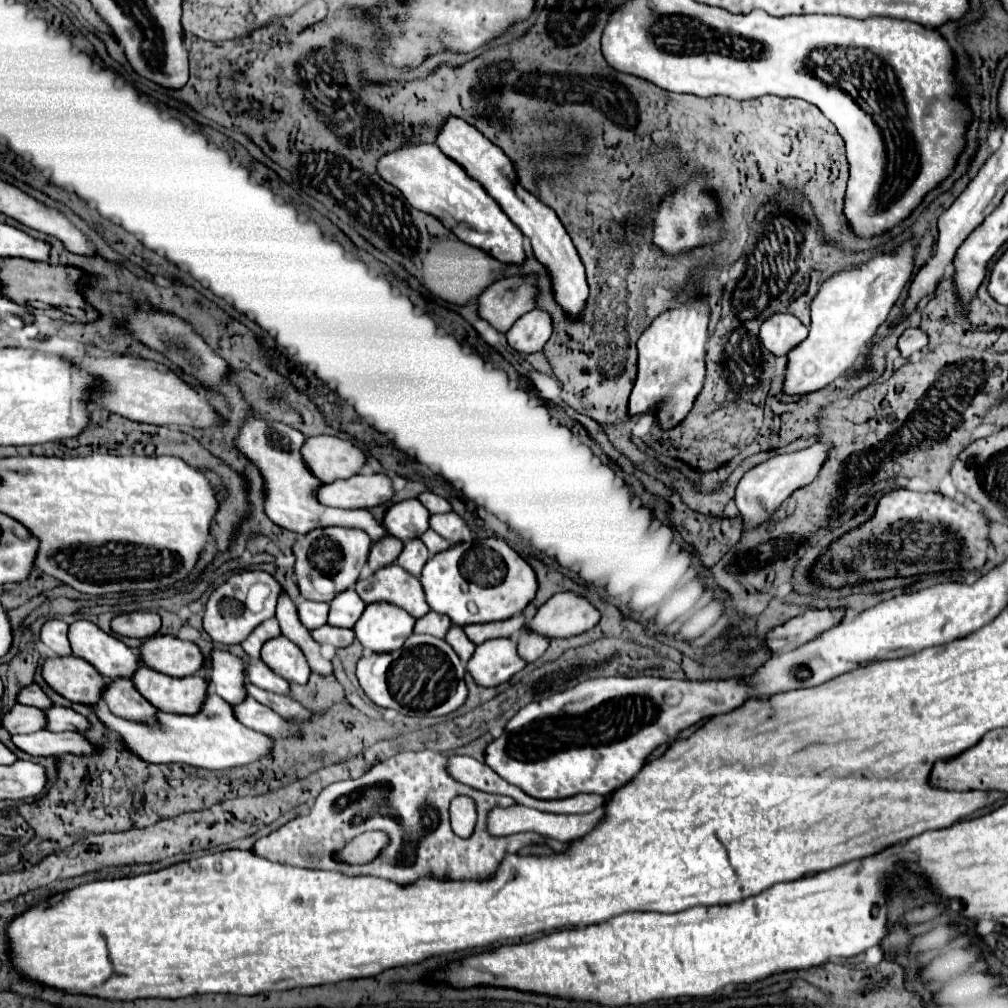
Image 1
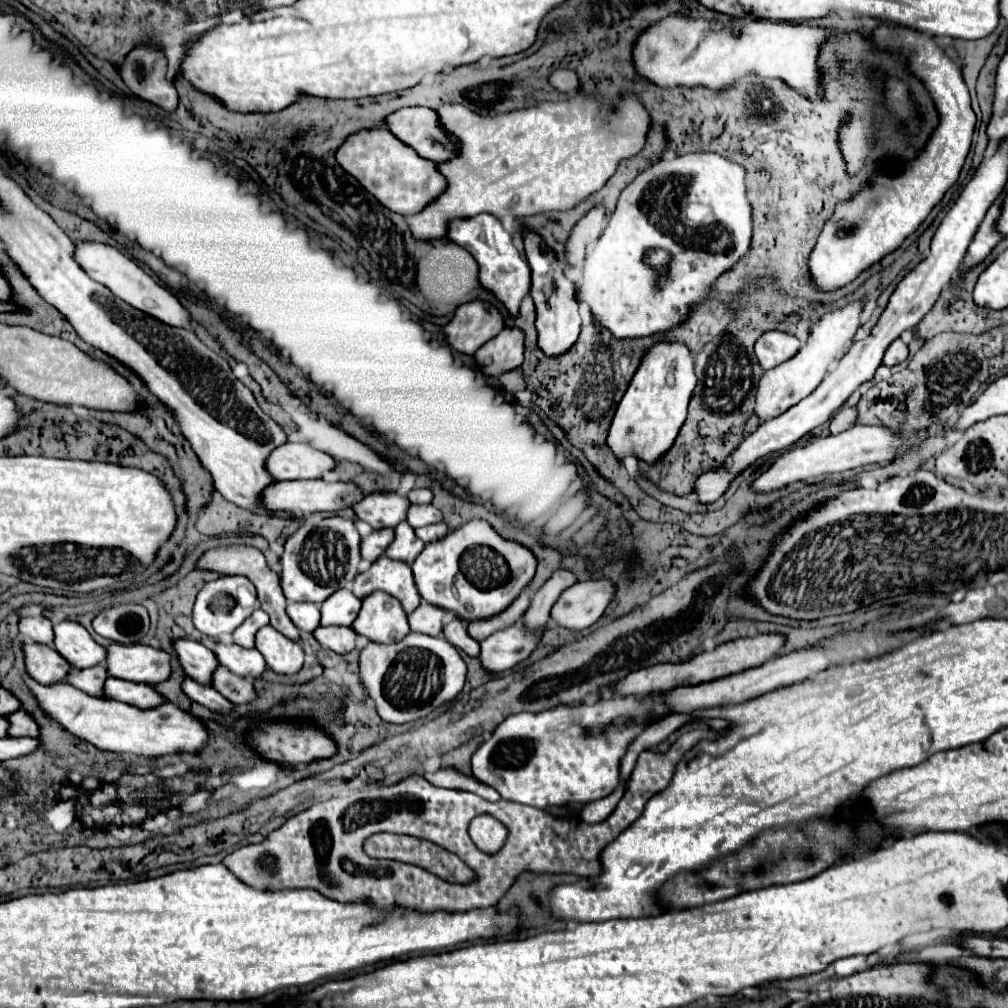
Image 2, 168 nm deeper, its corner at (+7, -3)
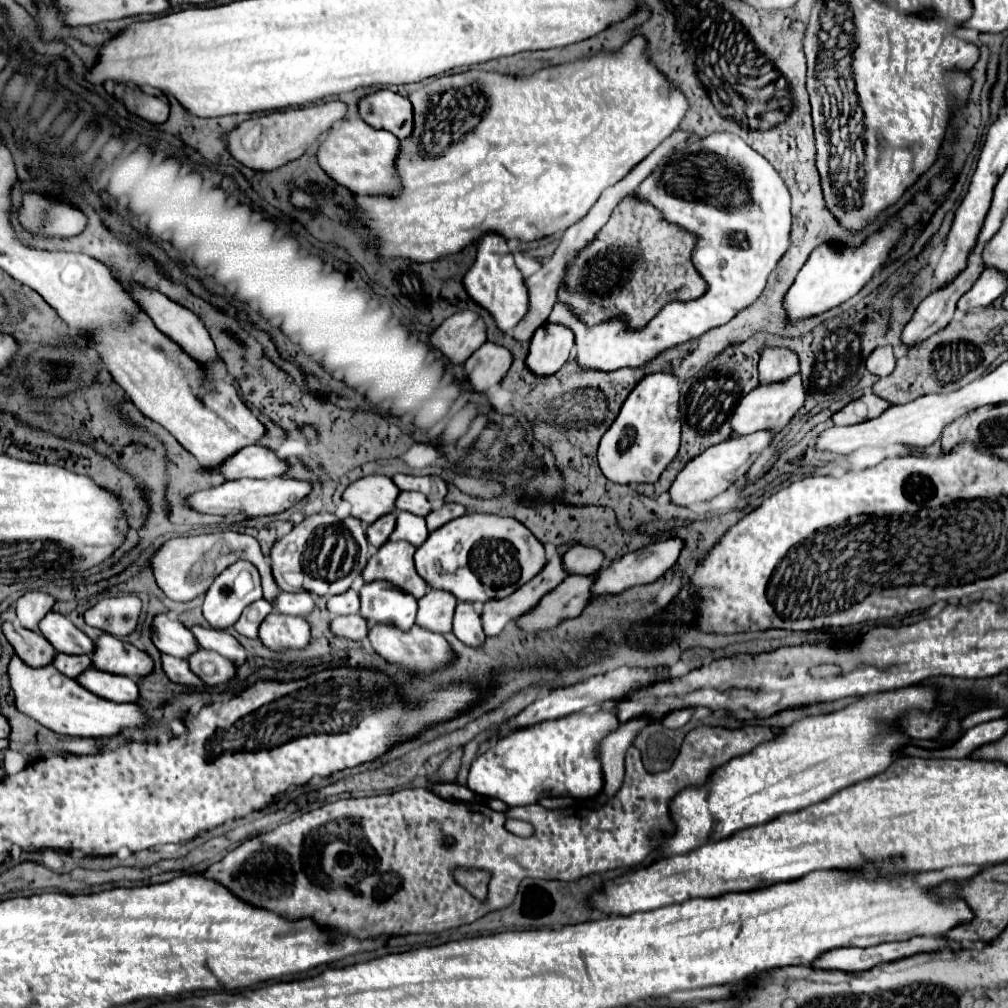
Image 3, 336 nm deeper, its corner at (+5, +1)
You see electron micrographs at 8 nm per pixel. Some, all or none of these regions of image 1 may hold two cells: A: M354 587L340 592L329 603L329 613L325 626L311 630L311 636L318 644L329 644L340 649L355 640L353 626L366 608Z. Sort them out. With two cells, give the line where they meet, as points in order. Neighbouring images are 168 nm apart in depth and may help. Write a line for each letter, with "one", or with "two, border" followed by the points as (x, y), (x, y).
A: two, border (326, 623), (339, 627), (352, 629)

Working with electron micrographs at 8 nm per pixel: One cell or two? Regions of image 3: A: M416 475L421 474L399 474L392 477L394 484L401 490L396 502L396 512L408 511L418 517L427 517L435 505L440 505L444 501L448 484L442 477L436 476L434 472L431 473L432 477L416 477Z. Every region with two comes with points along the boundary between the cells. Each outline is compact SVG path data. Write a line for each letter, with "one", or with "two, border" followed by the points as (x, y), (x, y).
A: two, border (401, 491), (419, 491), (434, 505)

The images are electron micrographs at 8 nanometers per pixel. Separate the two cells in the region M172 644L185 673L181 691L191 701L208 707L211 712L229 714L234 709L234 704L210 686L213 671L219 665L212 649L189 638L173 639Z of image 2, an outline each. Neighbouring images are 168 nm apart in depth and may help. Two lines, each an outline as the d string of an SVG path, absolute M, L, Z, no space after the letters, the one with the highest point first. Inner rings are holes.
M189 638L173 639L172 644L179 656L179 663L184 673L197 683L211 685L213 671L219 665L212 649Z
M185 674L181 683L181 691L191 701L208 707L211 712L216 712L216 714L229 714L234 709L234 704L225 699L216 689L213 689L210 685L197 683L192 677L188 677L187 674Z

